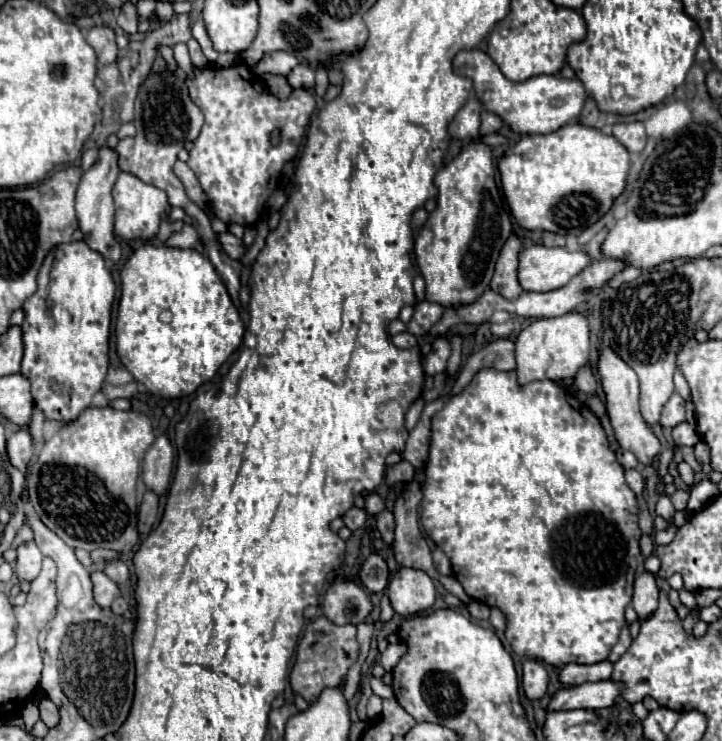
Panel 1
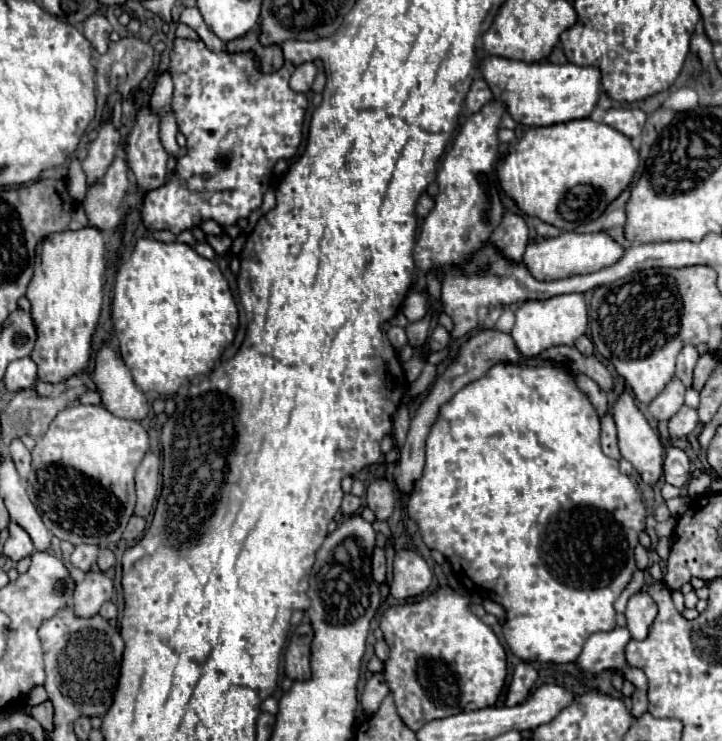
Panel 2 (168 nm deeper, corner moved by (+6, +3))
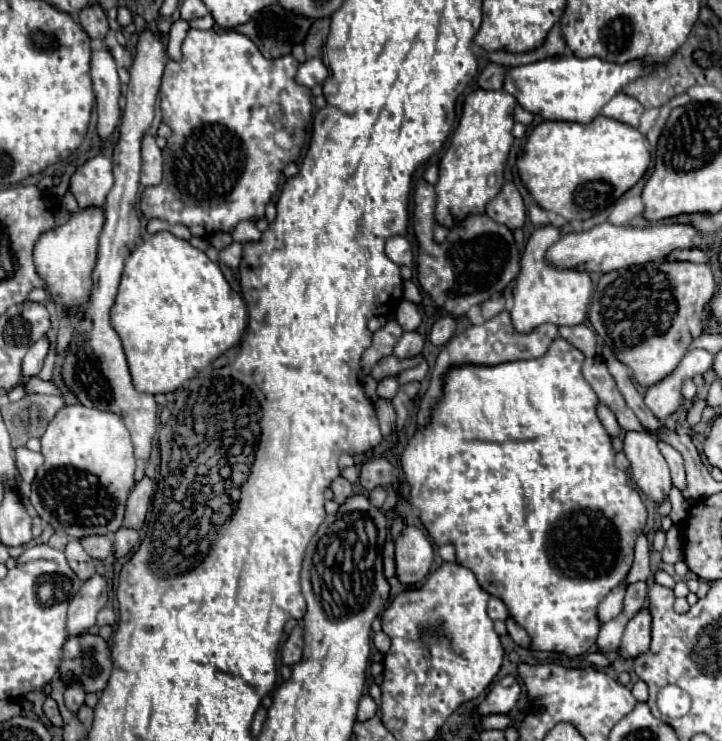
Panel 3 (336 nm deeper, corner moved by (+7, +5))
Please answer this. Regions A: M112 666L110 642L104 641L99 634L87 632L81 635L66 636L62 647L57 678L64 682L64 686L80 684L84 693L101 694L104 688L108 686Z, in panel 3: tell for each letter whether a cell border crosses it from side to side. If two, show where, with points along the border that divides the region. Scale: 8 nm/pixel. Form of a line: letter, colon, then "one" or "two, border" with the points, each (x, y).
A: one

